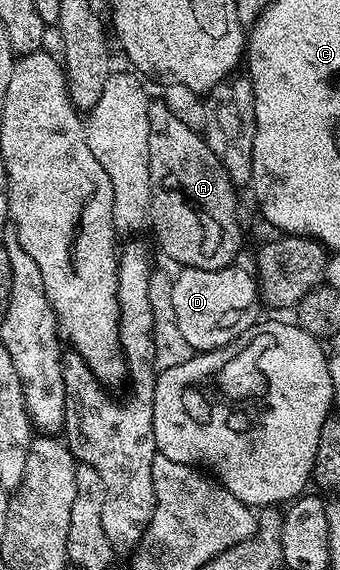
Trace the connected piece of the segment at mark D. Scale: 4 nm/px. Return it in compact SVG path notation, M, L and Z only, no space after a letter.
M229 266L218 270L181 267L172 284L172 316L180 336L197 353L226 346L257 323L258 280L251 272Z

